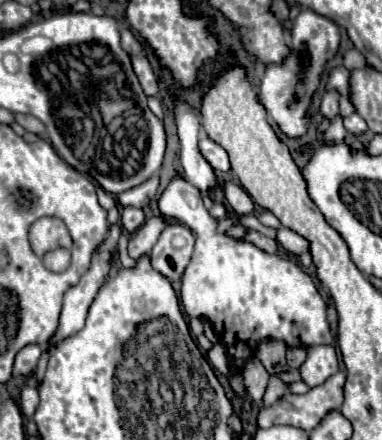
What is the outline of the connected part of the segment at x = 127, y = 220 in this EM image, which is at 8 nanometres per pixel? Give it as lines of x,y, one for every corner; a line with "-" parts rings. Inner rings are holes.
124,207
124,209
122,209
122,227
124,227
128,233
136,231
142,223
144,223
144,213
142,213
142,209
136,209
136,207

